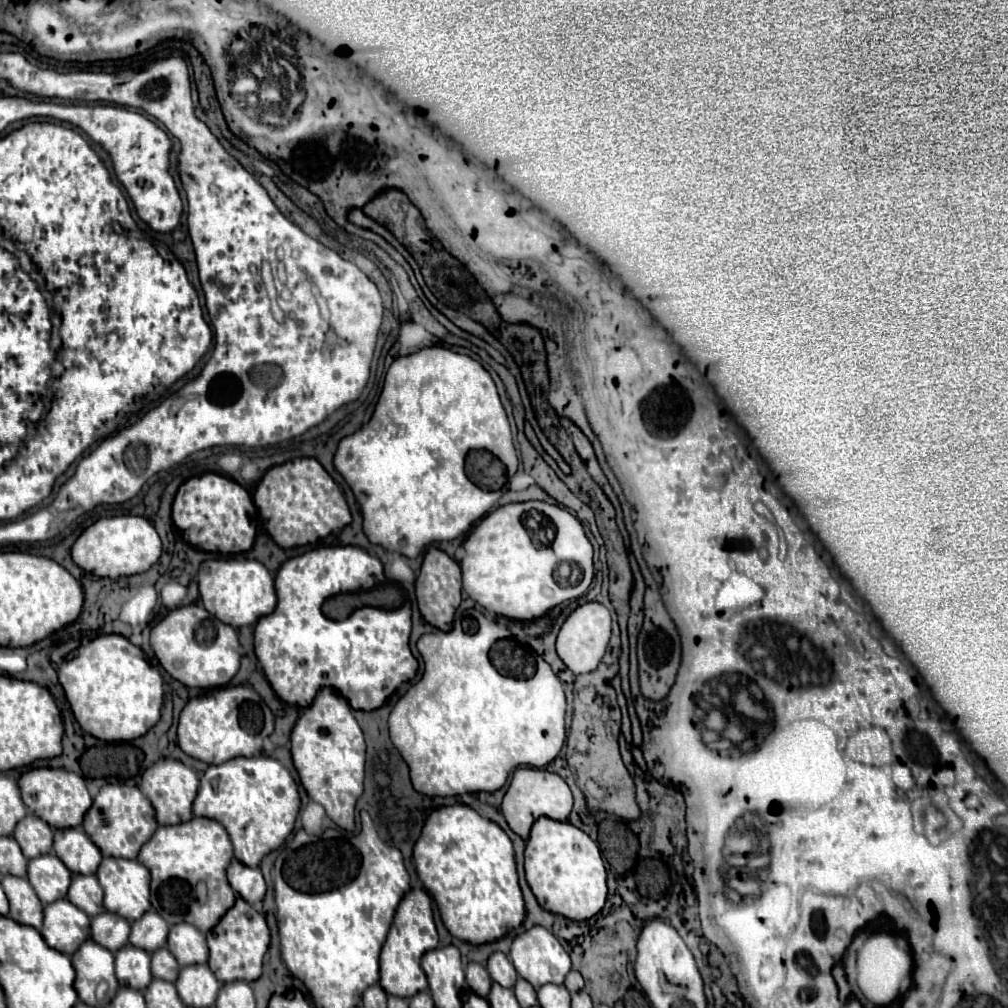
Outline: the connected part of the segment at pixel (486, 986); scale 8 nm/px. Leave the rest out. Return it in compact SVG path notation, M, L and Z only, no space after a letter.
M469 963L465 969L465 977L467 977L467 985L479 995L479 997L487 997L491 991L491 977L487 973L487 969L479 963Z

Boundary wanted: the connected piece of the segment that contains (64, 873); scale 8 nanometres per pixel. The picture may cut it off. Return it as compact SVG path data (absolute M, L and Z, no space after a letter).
M55 853L35 857L27 865L27 879L43 905L67 897L71 873Z

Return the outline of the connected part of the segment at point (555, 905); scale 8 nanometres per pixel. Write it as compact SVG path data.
M539 817L525 843L525 877L545 911L573 921L585 921L597 915L607 897L607 871L597 843L569 821Z

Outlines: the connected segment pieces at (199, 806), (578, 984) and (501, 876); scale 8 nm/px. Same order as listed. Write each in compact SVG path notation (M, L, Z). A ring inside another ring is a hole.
M265 755L237 757L221 765L209 765L199 781L193 815L219 821L231 837L235 857L247 867L257 867L293 831L299 813L299 791L289 771L277 759Z
M577 971L567 973L567 977L565 977L565 987L567 987L569 993L581 991L581 989L583 989L583 977L581 977L581 973L577 973Z
M461 803L435 809L427 817L423 825L423 833L413 847L413 861L421 883L435 899L441 911L441 919L453 937L459 937L473 945L481 945L481 943L491 943L501 939L507 931L523 923L525 905L517 883L513 843L497 823L483 819L475 809Z

